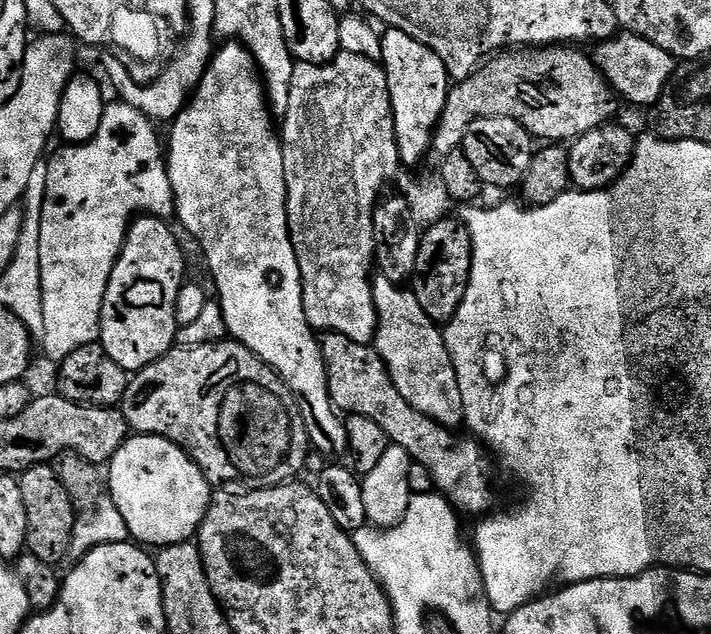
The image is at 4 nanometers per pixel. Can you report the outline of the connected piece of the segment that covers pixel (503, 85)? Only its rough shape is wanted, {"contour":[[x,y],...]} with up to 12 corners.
{"contour":[[576,46],[505,50],[448,89],[427,159],[470,122],[514,118],[540,142],[617,119]]}

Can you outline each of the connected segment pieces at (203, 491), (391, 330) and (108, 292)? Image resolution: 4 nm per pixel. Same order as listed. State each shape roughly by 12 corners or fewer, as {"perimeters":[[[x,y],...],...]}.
{"perimeters":[[[129,435],[107,495],[133,541],[191,541],[214,488],[177,444]],[[377,275],[374,347],[398,394],[464,424],[441,325]],[[137,218],[98,343],[130,374],[174,344],[180,244]]]}

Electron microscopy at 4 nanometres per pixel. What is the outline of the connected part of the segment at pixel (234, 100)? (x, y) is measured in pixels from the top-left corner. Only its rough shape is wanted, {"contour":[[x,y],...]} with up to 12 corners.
{"contour":[[221,43],[171,121],[175,219],[228,336],[348,450],[256,60]]}

